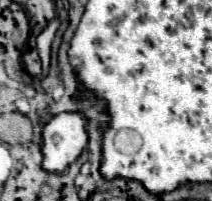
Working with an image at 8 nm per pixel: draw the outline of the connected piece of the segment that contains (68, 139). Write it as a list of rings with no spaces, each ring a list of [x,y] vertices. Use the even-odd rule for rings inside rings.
[[[65,111],[43,129],[43,169],[59,173],[69,167],[87,147],[87,117],[79,111]]]

